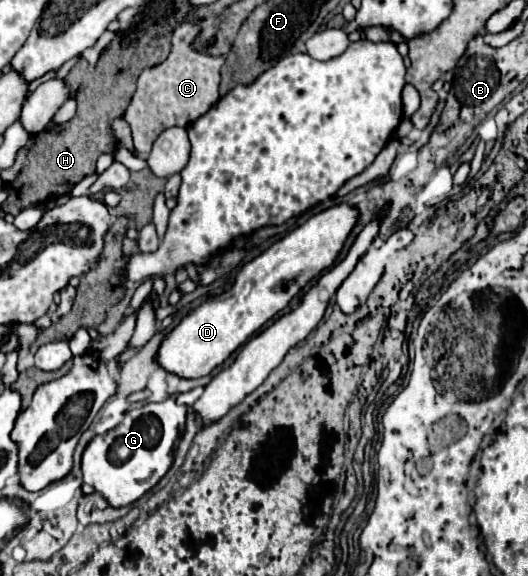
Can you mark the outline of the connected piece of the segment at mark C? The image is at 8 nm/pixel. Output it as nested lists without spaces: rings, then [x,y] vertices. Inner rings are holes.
[[[196,22],[182,24],[172,34],[172,52],[166,62],[142,70],[138,78],[138,90],[124,114],[124,120],[132,128],[134,148],[140,154],[148,154],[160,132],[172,126],[188,126],[202,114],[206,114],[220,98],[220,68],[224,58],[210,58],[192,50],[192,40],[198,34]]]

